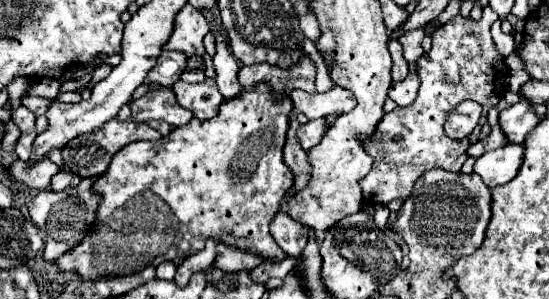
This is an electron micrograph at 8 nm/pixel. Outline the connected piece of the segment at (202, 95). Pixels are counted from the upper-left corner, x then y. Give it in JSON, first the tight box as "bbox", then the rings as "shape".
{"bbox":[174,77,222,121],"shape":[[[206,77],[204,83],[186,83],[186,81],[176,81],[174,83],[174,95],[178,103],[192,111],[194,117],[206,121],[212,119],[218,113],[218,107],[222,103],[222,95],[216,87],[216,81],[212,77]]]}

